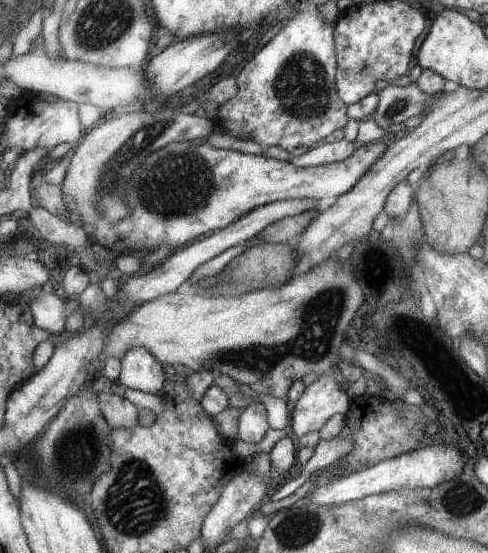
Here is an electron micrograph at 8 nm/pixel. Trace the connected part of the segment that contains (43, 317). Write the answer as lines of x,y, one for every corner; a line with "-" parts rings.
36,287
29,292
32,301
28,304
35,316
36,325
50,332
50,336
61,336
68,333
66,320
72,310
58,292
46,293
41,287

